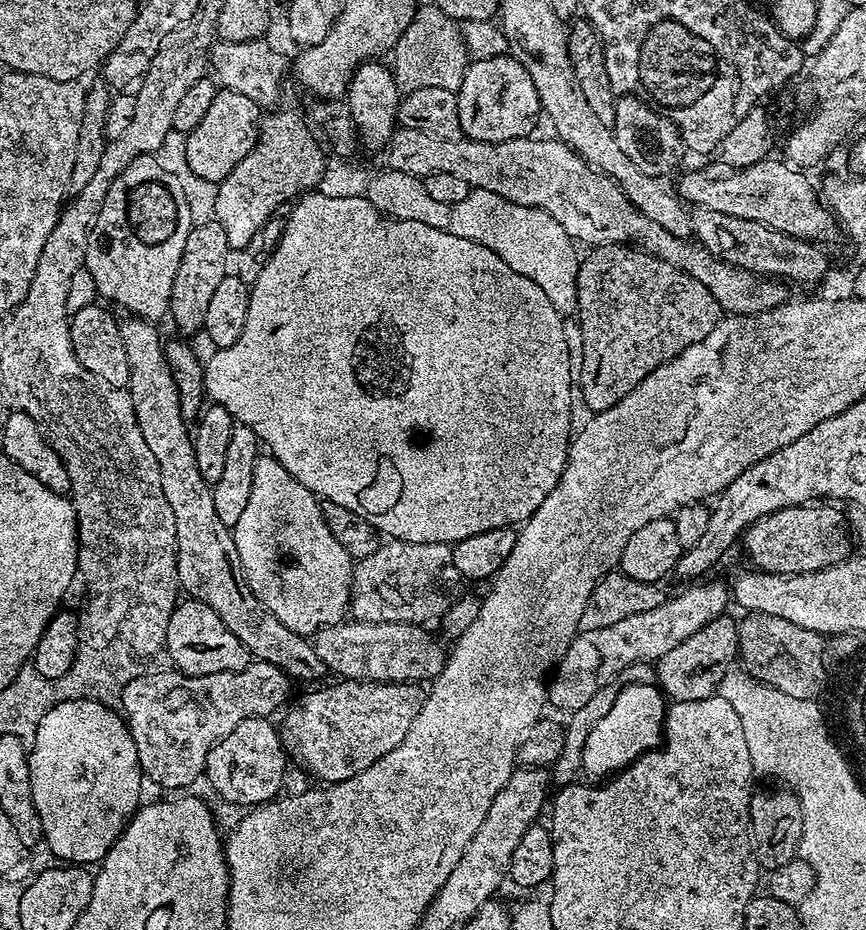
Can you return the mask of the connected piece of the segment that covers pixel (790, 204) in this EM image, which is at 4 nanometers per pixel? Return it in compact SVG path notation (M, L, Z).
M765 158L745 168L725 171L725 176L711 176L708 172L688 172L677 184L675 191L685 205L718 210L734 218L762 222L799 240L824 242L838 232L838 221L826 207L821 193L803 176L799 167L783 159Z

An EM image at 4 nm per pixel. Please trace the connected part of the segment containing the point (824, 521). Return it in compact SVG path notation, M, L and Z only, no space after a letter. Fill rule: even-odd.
M797 506L795 508L783 508L782 510L778 510L774 514L766 514L761 518L758 522L754 522L749 531L743 533L742 536L742 544L745 544L746 547L752 548L752 560L757 569L762 572L785 572L786 574L802 574L803 572L812 572L812 564L816 564L816 560L820 560L820 568L829 568L830 566L834 566L838 562L842 562L843 560L848 559L850 555L850 549L848 549L848 536L850 540L850 532L846 527L846 516L843 511L839 512L839 507L836 506L828 506L832 508L828 508L825 510L821 516L816 516L815 507L812 506Z

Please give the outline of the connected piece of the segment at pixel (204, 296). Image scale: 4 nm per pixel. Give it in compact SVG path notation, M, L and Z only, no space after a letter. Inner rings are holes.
M208 218L205 224L193 223L186 238L184 253L178 262L178 274L174 274L174 286L168 307L170 320L176 323L178 331L185 332L180 334L188 337L203 329L210 297L214 295L218 282L222 282L222 278L229 275L229 272L230 249L226 240L226 230L222 230L222 226L215 218Z

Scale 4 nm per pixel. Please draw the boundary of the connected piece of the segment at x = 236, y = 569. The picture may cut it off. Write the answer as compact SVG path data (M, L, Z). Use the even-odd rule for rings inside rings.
M128 314L123 318L125 320L119 321L122 346L126 346L126 362L130 362L130 378L126 387L134 402L134 414L138 418L142 438L146 438L146 446L150 446L158 462L158 470L162 474L162 494L166 502L170 502L170 510L174 510L176 569L181 589L188 592L191 599L199 600L218 614L249 657L278 666L278 670L296 682L318 679L320 675L325 675L326 669L311 643L294 630L282 626L274 614L264 609L244 577L232 529L218 522L212 485L198 474L190 424L180 411L180 395L164 357L165 341L160 340L160 332L156 329L159 327L140 316Z

